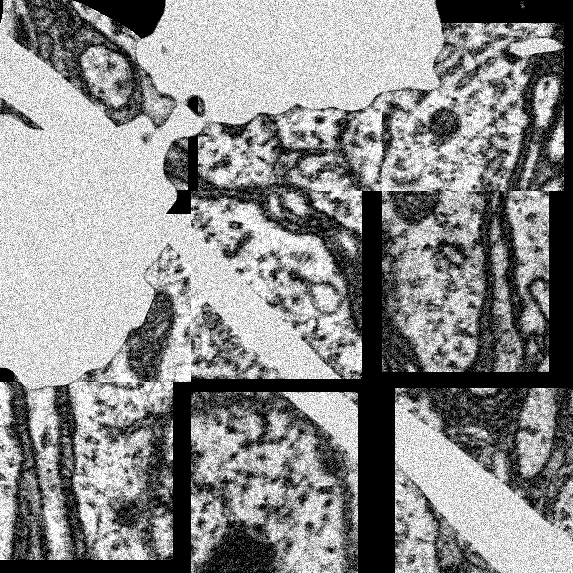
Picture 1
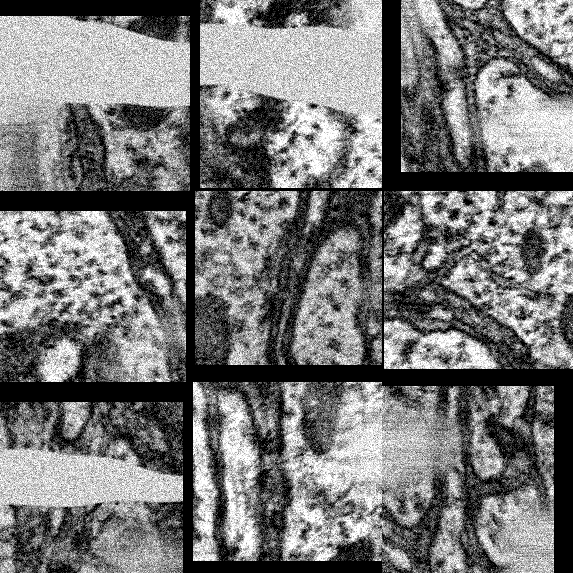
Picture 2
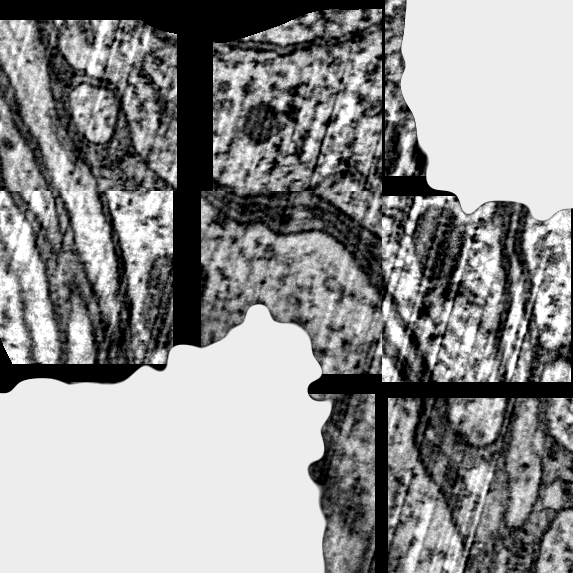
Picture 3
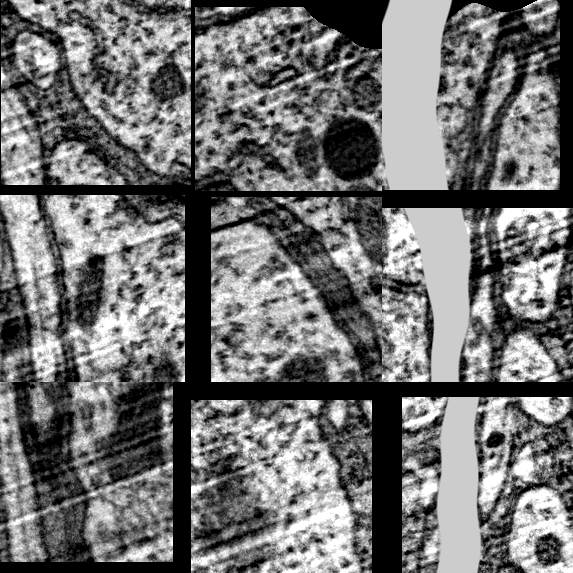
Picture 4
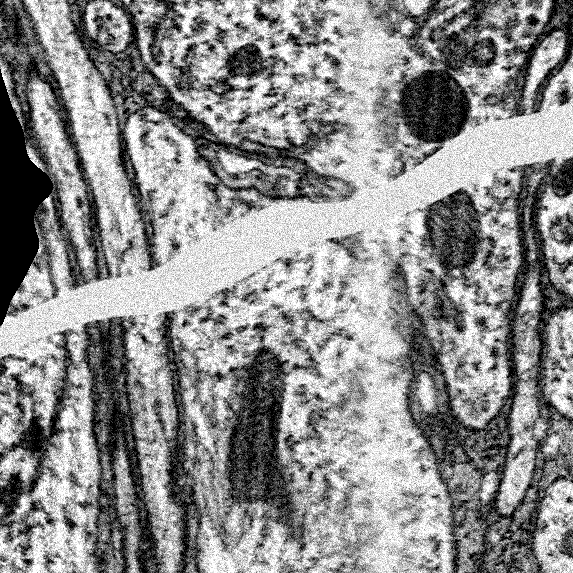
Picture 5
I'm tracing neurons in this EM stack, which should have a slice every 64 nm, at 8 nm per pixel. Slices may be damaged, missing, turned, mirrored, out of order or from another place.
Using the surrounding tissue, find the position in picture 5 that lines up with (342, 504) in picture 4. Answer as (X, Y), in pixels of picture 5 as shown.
(445, 487)

